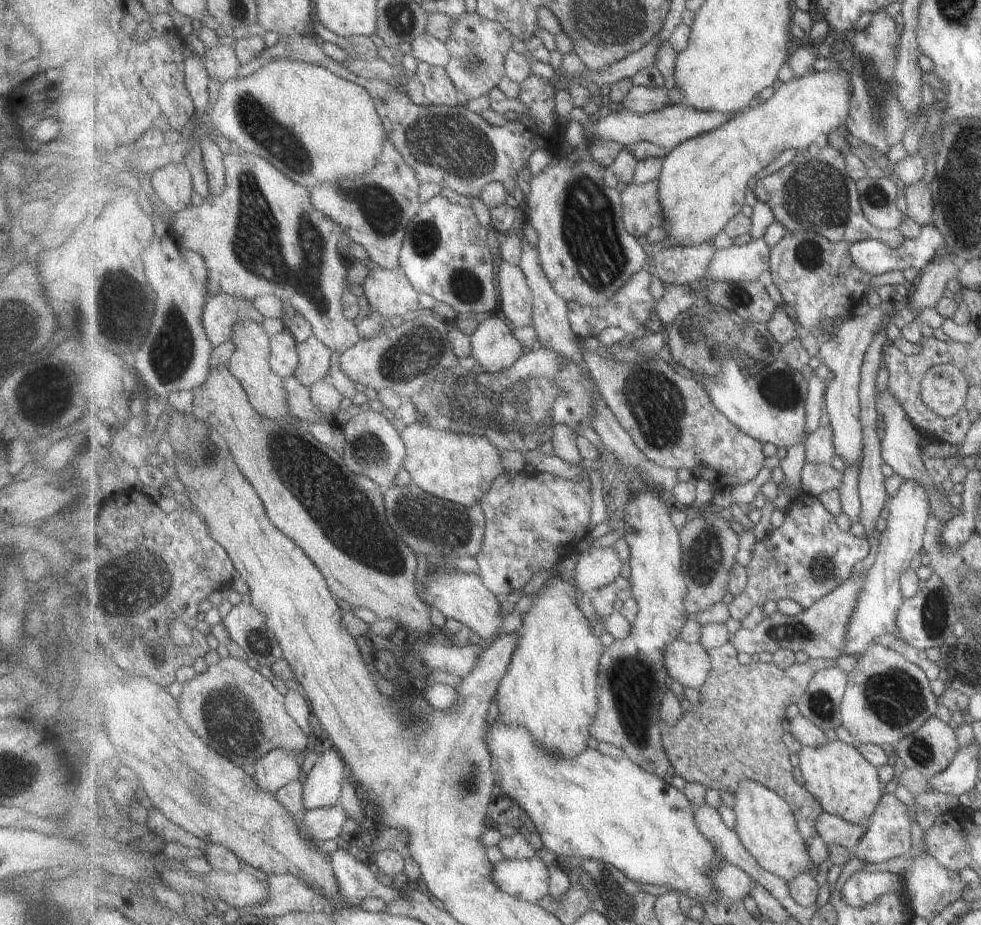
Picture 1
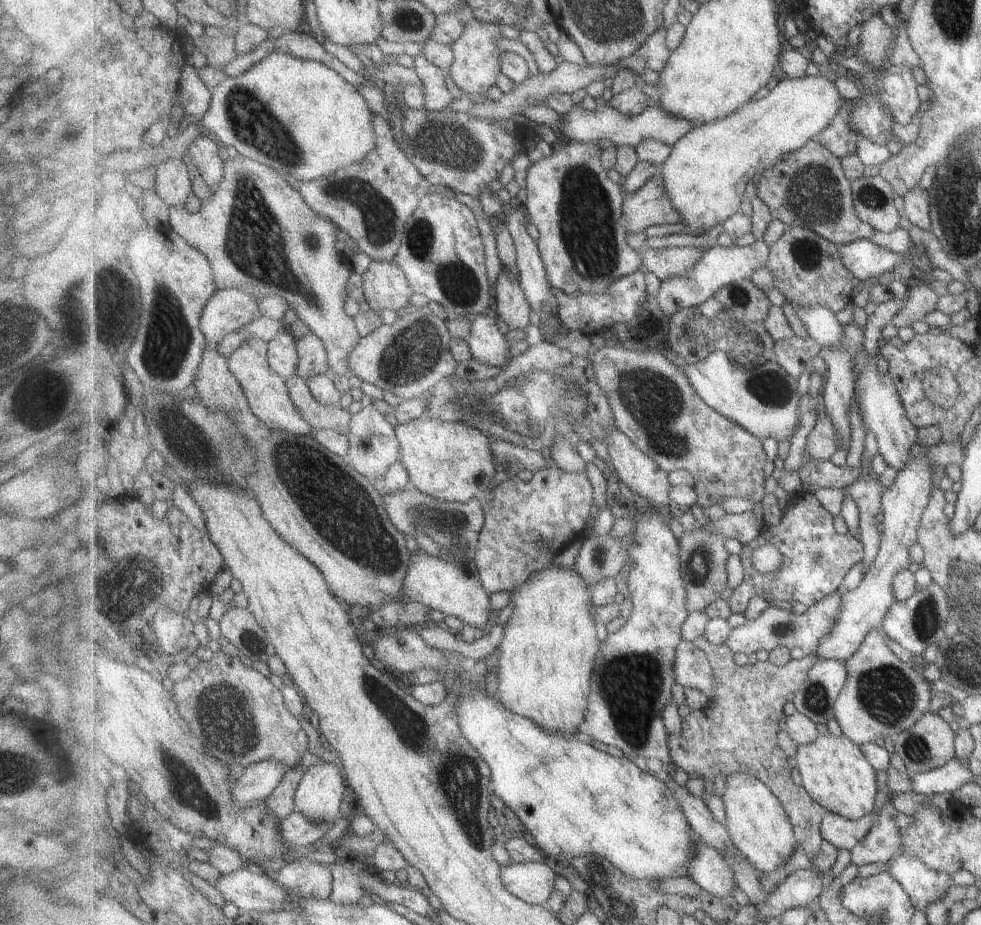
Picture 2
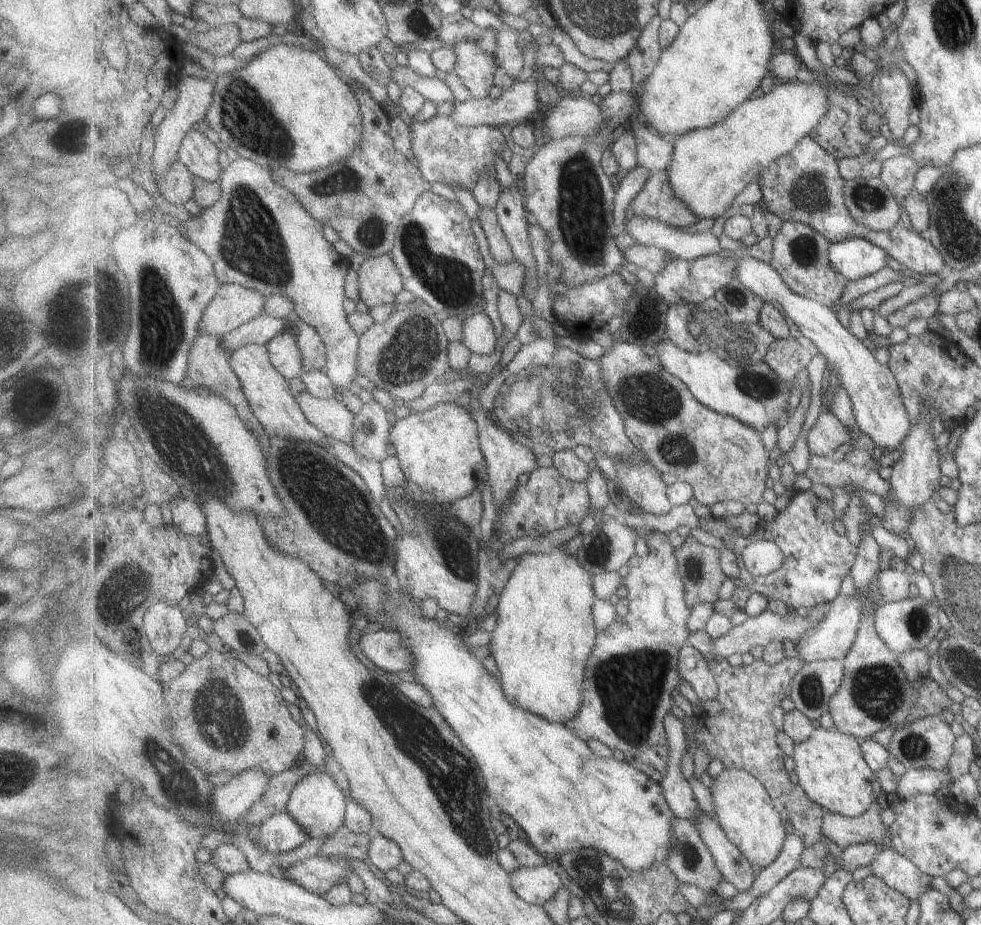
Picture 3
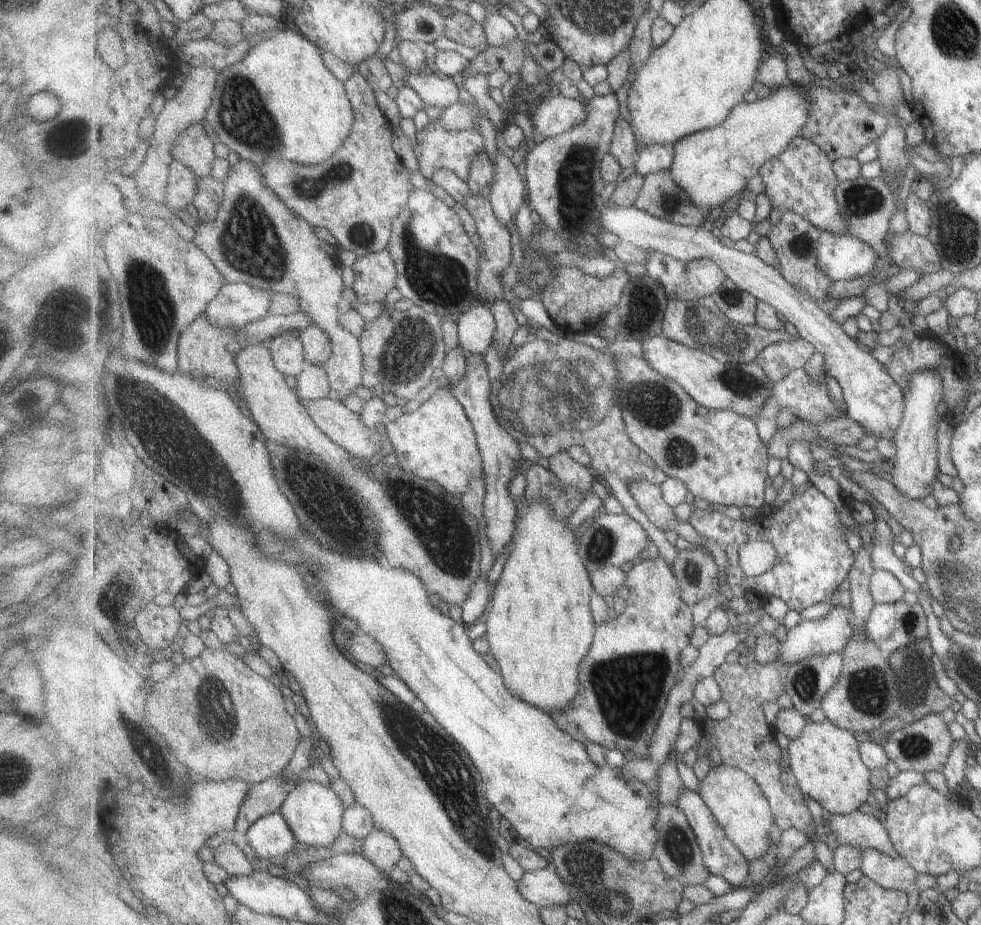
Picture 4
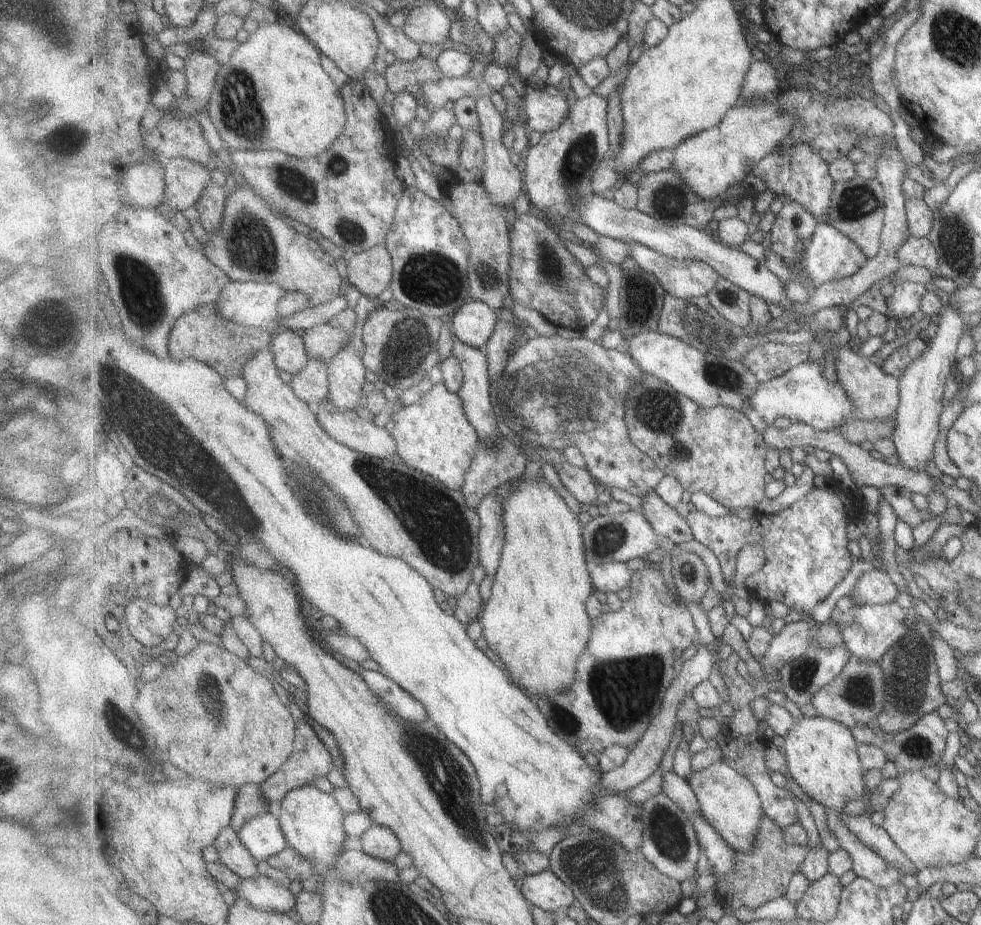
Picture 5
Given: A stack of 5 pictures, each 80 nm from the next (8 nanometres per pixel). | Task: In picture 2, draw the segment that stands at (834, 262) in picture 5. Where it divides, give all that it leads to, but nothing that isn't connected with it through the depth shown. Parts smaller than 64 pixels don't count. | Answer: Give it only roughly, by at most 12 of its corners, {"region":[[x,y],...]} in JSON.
{"region":[[867,239],[838,245],[862,281],[910,262]]}

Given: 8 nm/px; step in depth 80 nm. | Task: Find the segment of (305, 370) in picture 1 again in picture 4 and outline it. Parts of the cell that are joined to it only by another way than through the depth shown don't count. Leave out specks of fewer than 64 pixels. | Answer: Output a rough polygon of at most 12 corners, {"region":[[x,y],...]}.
{"region":[[315,324],[297,333],[310,365],[331,358],[328,334]]}

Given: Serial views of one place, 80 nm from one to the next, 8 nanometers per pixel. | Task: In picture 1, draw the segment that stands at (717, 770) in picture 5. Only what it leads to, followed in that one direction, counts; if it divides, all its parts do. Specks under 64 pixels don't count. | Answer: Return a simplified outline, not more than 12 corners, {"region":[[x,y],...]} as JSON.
{"region":[[745,780],[733,795],[742,845],[787,882],[813,868],[792,806]]}

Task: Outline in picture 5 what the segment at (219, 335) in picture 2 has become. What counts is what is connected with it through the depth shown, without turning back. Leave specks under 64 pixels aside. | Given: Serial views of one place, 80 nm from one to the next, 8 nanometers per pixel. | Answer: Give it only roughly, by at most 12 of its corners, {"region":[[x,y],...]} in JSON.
{"region":[[229,281],[216,301],[221,318],[268,331],[286,290]]}

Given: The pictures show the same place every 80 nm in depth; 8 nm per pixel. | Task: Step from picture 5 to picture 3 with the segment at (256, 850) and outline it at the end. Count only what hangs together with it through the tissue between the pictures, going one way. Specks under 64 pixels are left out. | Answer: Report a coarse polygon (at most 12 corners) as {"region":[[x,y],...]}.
{"region":[[287,811],[264,820],[257,845],[273,855],[310,837]]}

